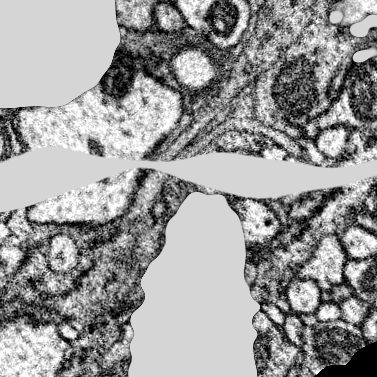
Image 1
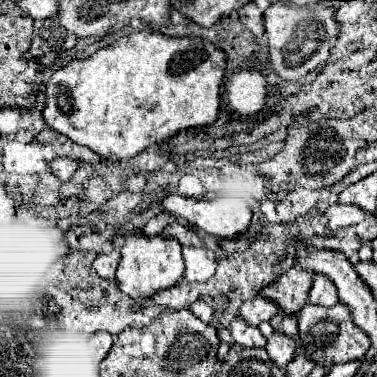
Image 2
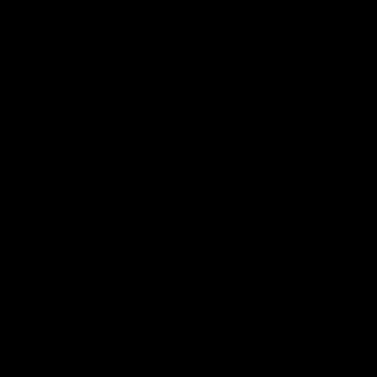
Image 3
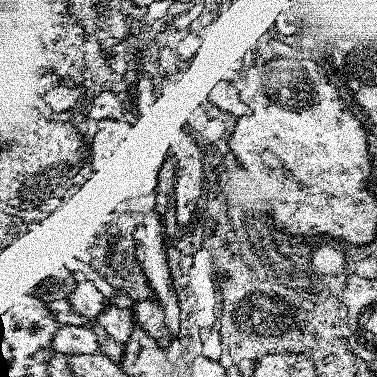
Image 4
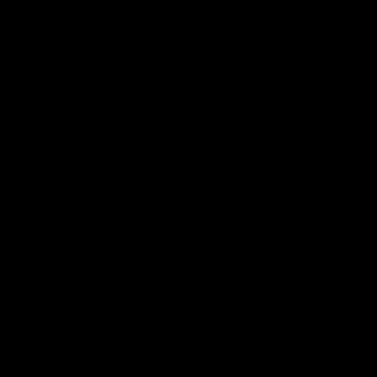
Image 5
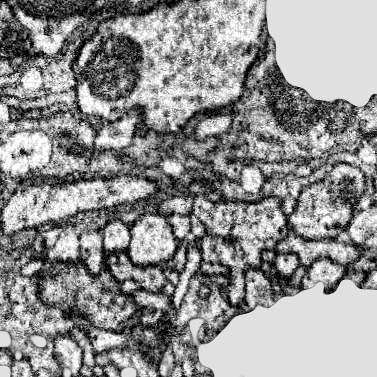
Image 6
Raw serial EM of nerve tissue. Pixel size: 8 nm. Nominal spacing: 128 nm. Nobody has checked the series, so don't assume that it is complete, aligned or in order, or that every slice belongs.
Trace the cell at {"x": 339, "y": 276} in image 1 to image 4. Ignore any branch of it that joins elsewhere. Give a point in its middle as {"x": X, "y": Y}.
{"x": 151, "y": 316}

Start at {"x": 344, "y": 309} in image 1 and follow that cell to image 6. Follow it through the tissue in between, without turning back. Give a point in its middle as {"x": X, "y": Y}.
{"x": 259, "y": 295}

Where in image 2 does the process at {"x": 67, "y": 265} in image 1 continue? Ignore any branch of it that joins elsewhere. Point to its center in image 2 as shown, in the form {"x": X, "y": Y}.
{"x": 63, "y": 167}

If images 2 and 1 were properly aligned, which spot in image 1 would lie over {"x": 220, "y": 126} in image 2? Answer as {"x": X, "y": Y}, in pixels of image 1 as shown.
{"x": 187, "y": 112}

